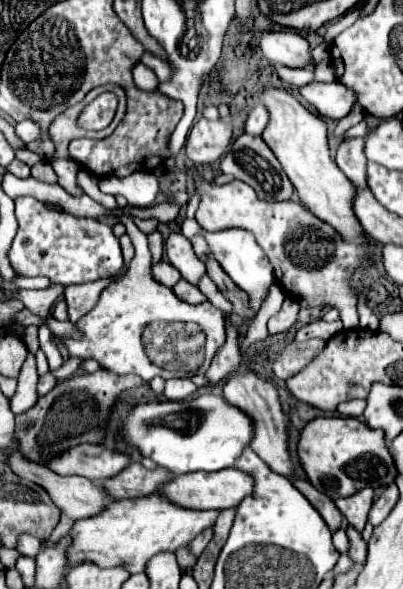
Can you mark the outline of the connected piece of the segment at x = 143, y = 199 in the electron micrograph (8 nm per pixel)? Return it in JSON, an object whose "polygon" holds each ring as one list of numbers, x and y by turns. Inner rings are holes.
{"polygon":[[135,172,127,178,101,178,99,190,105,194,121,194,127,198,129,206,147,208,151,200,157,198,159,178,153,172]]}

